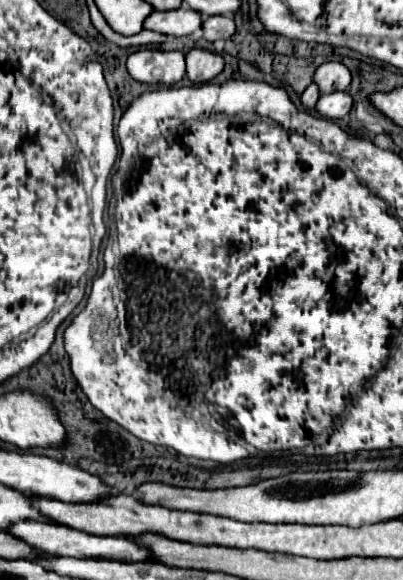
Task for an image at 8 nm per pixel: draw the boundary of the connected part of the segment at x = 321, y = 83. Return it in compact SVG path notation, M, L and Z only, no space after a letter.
M325 62L315 70L313 82L319 86L321 94L347 90L347 86L351 84L351 72L339 62Z

